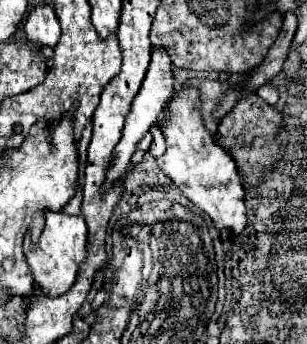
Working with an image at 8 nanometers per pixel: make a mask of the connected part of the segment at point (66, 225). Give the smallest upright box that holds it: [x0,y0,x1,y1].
[24,210,88,296]

